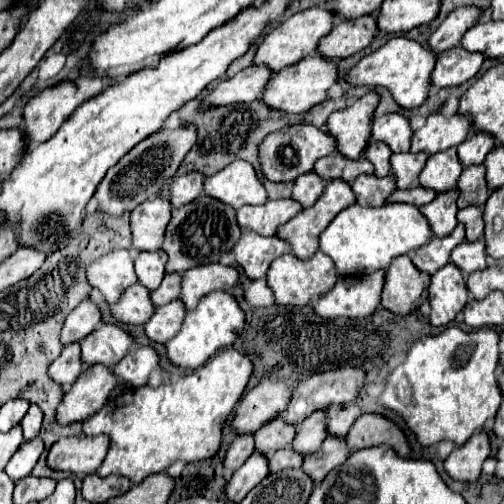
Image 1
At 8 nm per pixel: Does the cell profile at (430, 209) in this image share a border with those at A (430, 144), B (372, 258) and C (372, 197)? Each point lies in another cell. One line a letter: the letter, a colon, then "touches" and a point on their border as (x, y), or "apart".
A: apart
B: touches (427, 221)
C: apart

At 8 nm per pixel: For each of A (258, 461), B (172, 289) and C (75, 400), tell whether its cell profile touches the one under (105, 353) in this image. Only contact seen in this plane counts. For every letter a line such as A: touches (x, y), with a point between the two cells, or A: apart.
A: apart
B: apart
C: touches (99, 363)

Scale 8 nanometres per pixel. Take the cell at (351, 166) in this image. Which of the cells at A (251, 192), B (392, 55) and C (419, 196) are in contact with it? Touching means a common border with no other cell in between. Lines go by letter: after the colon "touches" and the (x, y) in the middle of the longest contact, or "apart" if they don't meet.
A: apart
B: apart
C: apart

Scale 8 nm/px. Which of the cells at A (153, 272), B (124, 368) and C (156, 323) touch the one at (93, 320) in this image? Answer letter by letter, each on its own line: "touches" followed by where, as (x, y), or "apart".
A: apart
B: apart
C: apart

